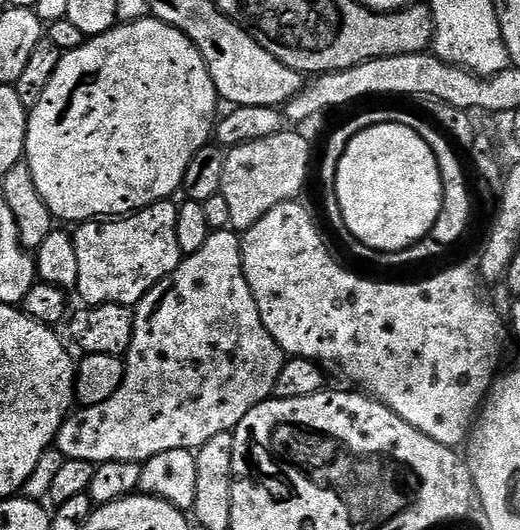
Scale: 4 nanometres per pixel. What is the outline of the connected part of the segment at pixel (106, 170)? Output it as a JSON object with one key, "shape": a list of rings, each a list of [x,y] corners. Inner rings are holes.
{"shape":[[[148,16],[137,20],[136,22],[125,22],[117,24],[109,32],[99,34],[96,38],[87,38],[81,48],[66,51],[61,60],[61,64],[57,64],[57,72],[53,72],[53,80],[49,80],[45,92],[41,92],[41,100],[37,100],[37,104],[30,107],[27,116],[27,139],[25,140],[25,148],[27,149],[25,161],[29,172],[33,172],[33,184],[37,184],[37,192],[41,192],[41,200],[45,200],[45,204],[49,208],[51,215],[60,223],[71,222],[70,224],[82,224],[92,220],[110,220],[116,216],[126,216],[135,213],[136,210],[143,210],[146,206],[152,206],[154,202],[162,202],[172,197],[171,193],[178,191],[183,185],[183,177],[185,176],[185,168],[189,168],[189,160],[193,160],[193,156],[202,146],[208,145],[213,138],[213,127],[217,121],[217,113],[215,114],[215,102],[217,103],[217,95],[215,93],[215,85],[209,76],[209,68],[205,64],[205,60],[201,56],[201,52],[190,40],[180,32],[177,28],[173,28],[169,24],[165,24],[161,19],[154,16]]]}

